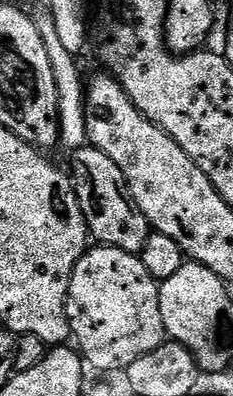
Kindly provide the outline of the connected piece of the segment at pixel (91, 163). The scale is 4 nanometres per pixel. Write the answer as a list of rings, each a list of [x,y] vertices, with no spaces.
[[[86,145],[72,152],[68,170],[71,172],[73,188],[83,209],[83,217],[89,226],[89,234],[98,244],[115,249],[139,253],[151,234],[149,222],[134,204],[123,169],[97,147]]]

